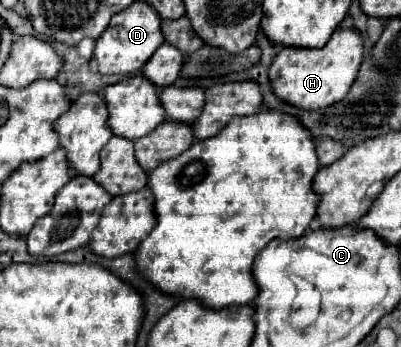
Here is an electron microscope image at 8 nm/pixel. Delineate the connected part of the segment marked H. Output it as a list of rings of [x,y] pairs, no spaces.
[[[338,28],[332,36],[330,42],[322,50],[290,50],[282,48],[276,58],[272,60],[268,68],[270,84],[274,94],[292,106],[298,106],[302,110],[320,110],[326,106],[332,106],[340,102],[362,64],[362,38],[354,28],[342,30]]]

